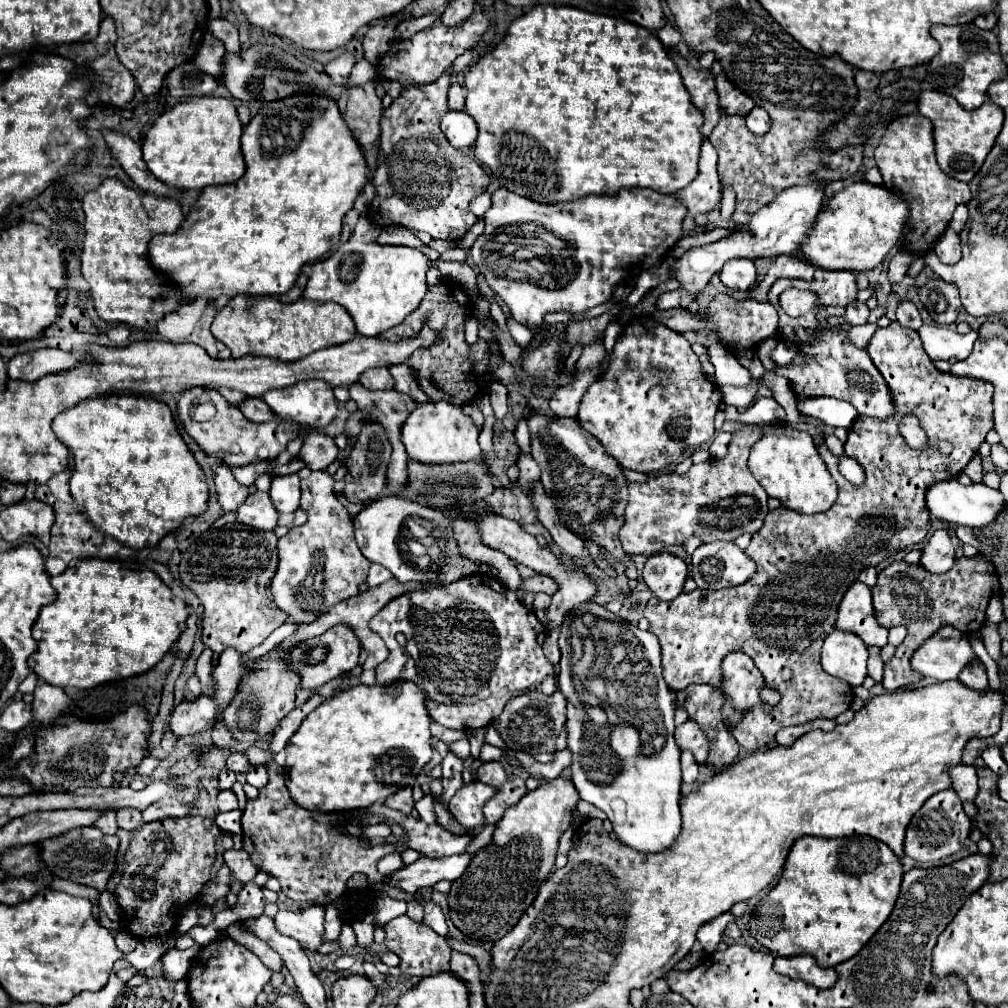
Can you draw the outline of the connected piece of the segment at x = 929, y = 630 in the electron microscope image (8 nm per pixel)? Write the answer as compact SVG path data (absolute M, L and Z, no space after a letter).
M961 557L953 565L953 569L943 575L933 575L929 571L923 571L921 565L911 565L907 561L895 561L879 573L877 585L871 589L877 621L887 629L905 625L909 631L907 639L897 647L895 657L885 663L885 691L897 691L923 679L911 669L909 657L943 623L949 623L965 633L975 633L983 627L985 609L989 599L993 597L993 581L995 575L991 573L991 565L983 557Z

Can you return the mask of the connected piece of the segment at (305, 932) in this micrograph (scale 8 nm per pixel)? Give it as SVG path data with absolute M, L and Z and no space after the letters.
M311 905L303 911L279 911L275 915L275 925L277 929L293 937L301 943L301 947L317 951L319 945L323 943L321 933L323 933L323 917L325 917L325 907L321 905Z

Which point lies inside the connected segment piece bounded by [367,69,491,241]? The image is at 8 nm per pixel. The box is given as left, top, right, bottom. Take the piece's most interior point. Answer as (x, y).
(422, 183)

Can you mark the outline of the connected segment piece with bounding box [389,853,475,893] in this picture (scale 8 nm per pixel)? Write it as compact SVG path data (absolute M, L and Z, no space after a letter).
M463 853L463 855L451 855L447 859L429 859L429 857L419 857L415 863L405 865L397 873L389 877L391 885L397 885L405 889L407 893L417 891L419 887L433 887L437 881L455 881L467 871L471 857L475 853Z

